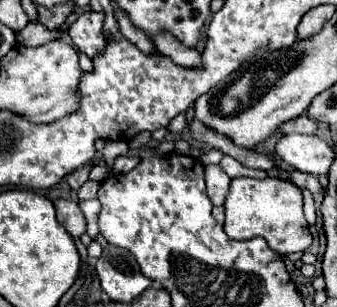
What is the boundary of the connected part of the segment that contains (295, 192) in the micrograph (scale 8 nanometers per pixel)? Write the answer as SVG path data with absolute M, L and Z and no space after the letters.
M233 178L227 200L225 200L225 232L233 240L251 240L261 236L267 240L269 248L277 254L287 256L291 252L303 252L311 246L309 224L303 216L303 194L301 190L281 178Z

